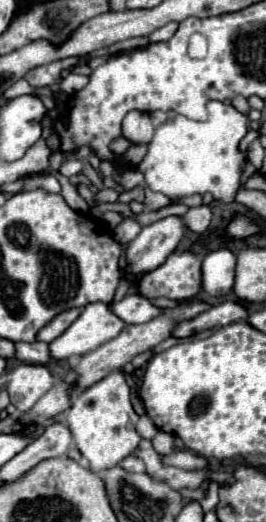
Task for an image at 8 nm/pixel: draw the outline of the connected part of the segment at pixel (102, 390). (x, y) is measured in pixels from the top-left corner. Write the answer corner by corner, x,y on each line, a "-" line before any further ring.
122,371
110,373
102,381
94,383
86,391
78,393
66,411
66,423
72,431
74,443
80,453
90,461
90,469
102,473
118,465
124,457
132,455
132,451
140,443
140,435
136,433
138,415
132,409
130,401
130,387
124,379

